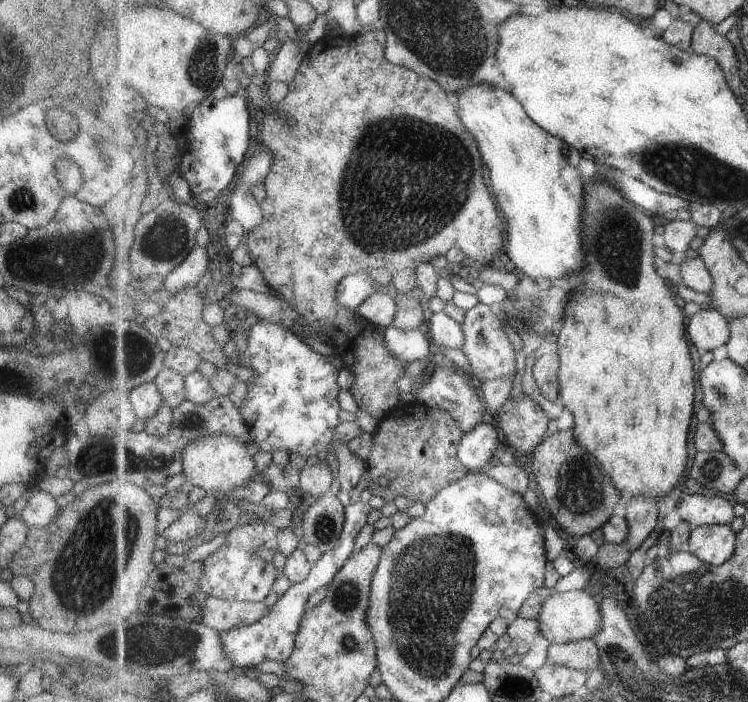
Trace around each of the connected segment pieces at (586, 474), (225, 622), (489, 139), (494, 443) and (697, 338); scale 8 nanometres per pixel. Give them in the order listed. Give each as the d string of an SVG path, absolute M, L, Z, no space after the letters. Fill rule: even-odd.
M573 430L557 431L547 437L532 454L532 462L532 480L541 489L551 516L563 533L574 539L601 529L623 500L615 482L599 468L595 456L585 452L585 448L575 440Z
M208 595L207 598L203 598L201 623L220 632L227 632L239 626L257 623L264 618L268 610L263 603L229 601Z
M477 83L456 92L454 99L454 104L458 115L461 120L464 121L464 125L468 128L468 131L475 136L479 144L481 154L485 156L485 162L489 166L489 176L491 176L491 182L493 182L493 190L497 192L497 202L501 204L501 210L505 212L507 220L509 221L509 244L506 244L504 250L503 260L507 260L511 266L515 266L521 270L528 277L533 277L535 280L547 282L550 278L565 277L579 272L585 264L585 252L583 252L583 240L581 240L581 226L583 226L582 221L582 210L584 207L584 183L583 178L581 178L581 172L577 167L577 164L581 162L582 154L572 145L567 144L562 141L560 137L553 136L548 130L543 130L537 121L534 121L529 113L525 110L524 104L521 104L520 100L509 90L498 87L497 85L492 85L491 83Z
M479 424L473 432L464 434L461 440L458 457L469 471L487 469L491 458L496 457L497 450L501 447L497 428L492 424Z
M707 309L690 317L688 333L696 352L701 353L727 346L732 330L728 318L721 311Z

